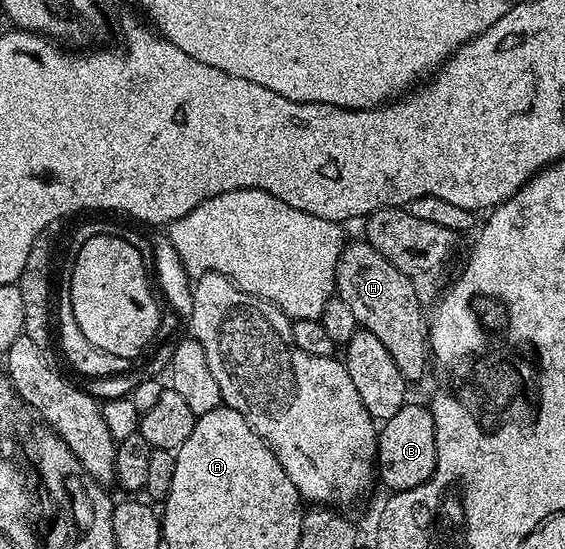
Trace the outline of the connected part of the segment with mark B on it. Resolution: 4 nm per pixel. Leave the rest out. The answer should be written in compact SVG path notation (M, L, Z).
M413 400L406 401L395 416L384 419L377 431L377 457L375 474L386 486L386 491L414 490L419 488L435 472L435 420L433 411L428 405L420 406Z

